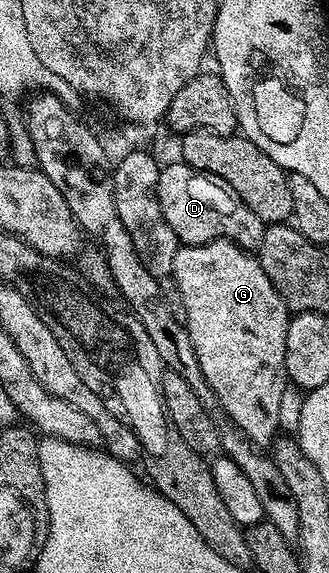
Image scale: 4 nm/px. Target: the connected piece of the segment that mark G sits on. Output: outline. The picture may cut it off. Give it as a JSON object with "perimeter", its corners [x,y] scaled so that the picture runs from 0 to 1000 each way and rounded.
{"perimeter":[[[666,415],[611,429],[550,428],[529,447],[529,468],[517,483],[535,492],[532,511],[547,513],[559,532],[578,600],[602,621],[620,672],[650,693],[726,756],[781,782],[824,780],[854,749],[848,714],[869,675],[869,579],[881,543],[857,517],[833,503],[821,482],[796,468],[775,442],[733,433],[720,424]]]}

